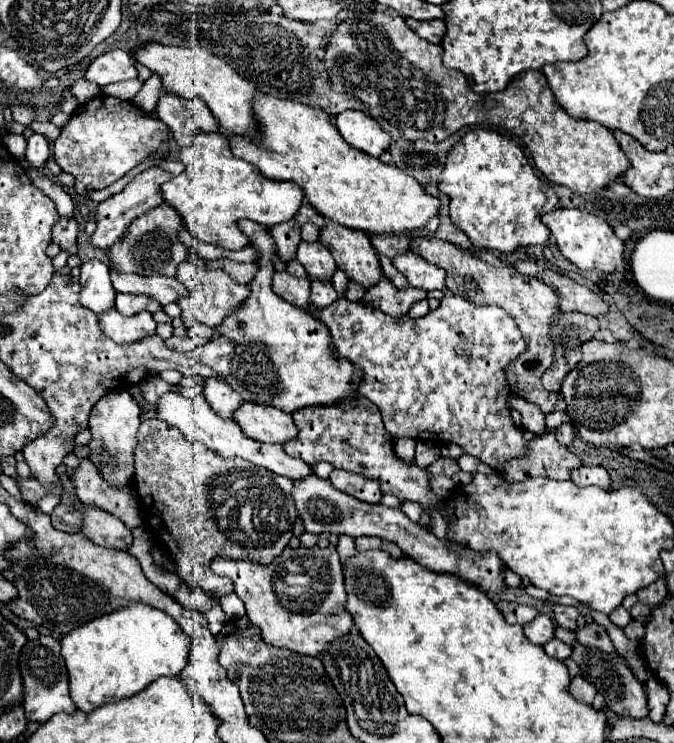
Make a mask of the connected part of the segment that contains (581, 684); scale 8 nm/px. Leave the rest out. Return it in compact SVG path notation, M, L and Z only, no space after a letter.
M579 675L579 677L573 677L573 679L571 679L571 683L569 683L569 693L575 695L575 697L577 697L579 701L583 701L583 703L591 703L597 691L595 691L595 687L593 687L587 679L583 679L583 677Z

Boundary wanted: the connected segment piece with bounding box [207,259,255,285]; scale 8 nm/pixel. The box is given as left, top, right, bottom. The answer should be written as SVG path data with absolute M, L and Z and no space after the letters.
M219 259L219 261L207 261L209 267L223 267L227 273L231 273L231 277L243 285L247 285L255 273L255 263L235 263L229 259Z

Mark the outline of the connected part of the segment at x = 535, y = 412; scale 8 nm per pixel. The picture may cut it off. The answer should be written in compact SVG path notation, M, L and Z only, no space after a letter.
M511 397L511 407L517 409L521 415L523 415L523 429L533 433L535 437L547 433L547 427L545 427L545 415L541 413L539 407L527 403L527 401L521 401L517 397Z

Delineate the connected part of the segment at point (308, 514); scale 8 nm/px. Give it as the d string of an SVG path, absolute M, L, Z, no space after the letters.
M311 473L311 477L303 477L303 481L293 483L293 501L297 507L297 513L305 525L305 531L321 535L321 533L345 533L351 537L359 535L375 535L387 541L393 541L399 545L399 549L421 563L423 567L439 573L451 573L457 575L473 585L477 585L483 591L493 591L493 593L503 593L507 589L505 583L505 565L499 561L499 555L495 551L473 551L469 547L457 545L447 539L437 539L431 531L421 527L419 523L413 523L401 509L391 509L385 505L371 505L365 501L357 501L355 497L337 491L329 479L321 479Z

